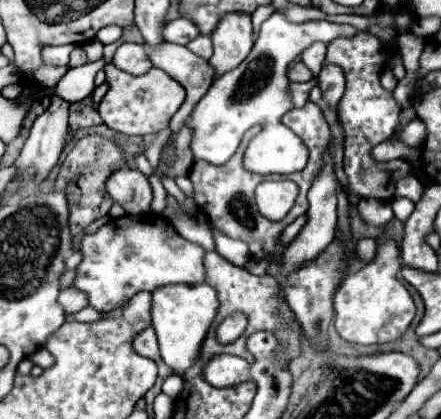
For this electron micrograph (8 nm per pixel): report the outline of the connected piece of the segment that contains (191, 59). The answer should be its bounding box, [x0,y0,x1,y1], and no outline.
[148,43,214,133]

